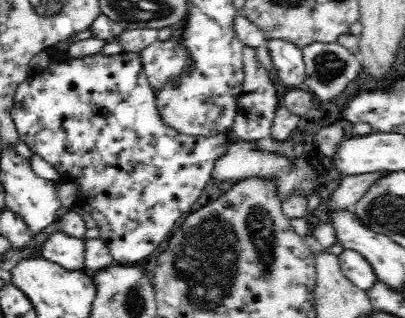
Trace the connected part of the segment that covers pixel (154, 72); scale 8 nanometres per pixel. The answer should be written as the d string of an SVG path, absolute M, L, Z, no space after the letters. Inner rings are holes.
M182 38L158 41L139 52L149 82L156 90L176 86L182 78L195 72L195 55Z

